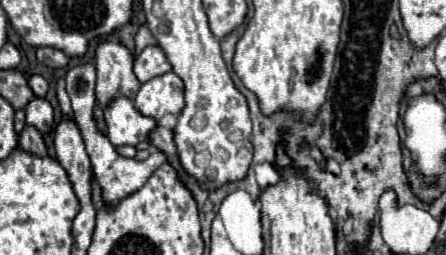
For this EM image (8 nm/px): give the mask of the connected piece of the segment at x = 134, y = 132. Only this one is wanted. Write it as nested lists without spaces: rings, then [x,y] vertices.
[[[118,96],[112,98],[110,104],[104,108],[104,122],[106,122],[106,136],[114,146],[132,144],[146,140],[150,130],[156,126],[156,120],[142,116],[130,98]]]

